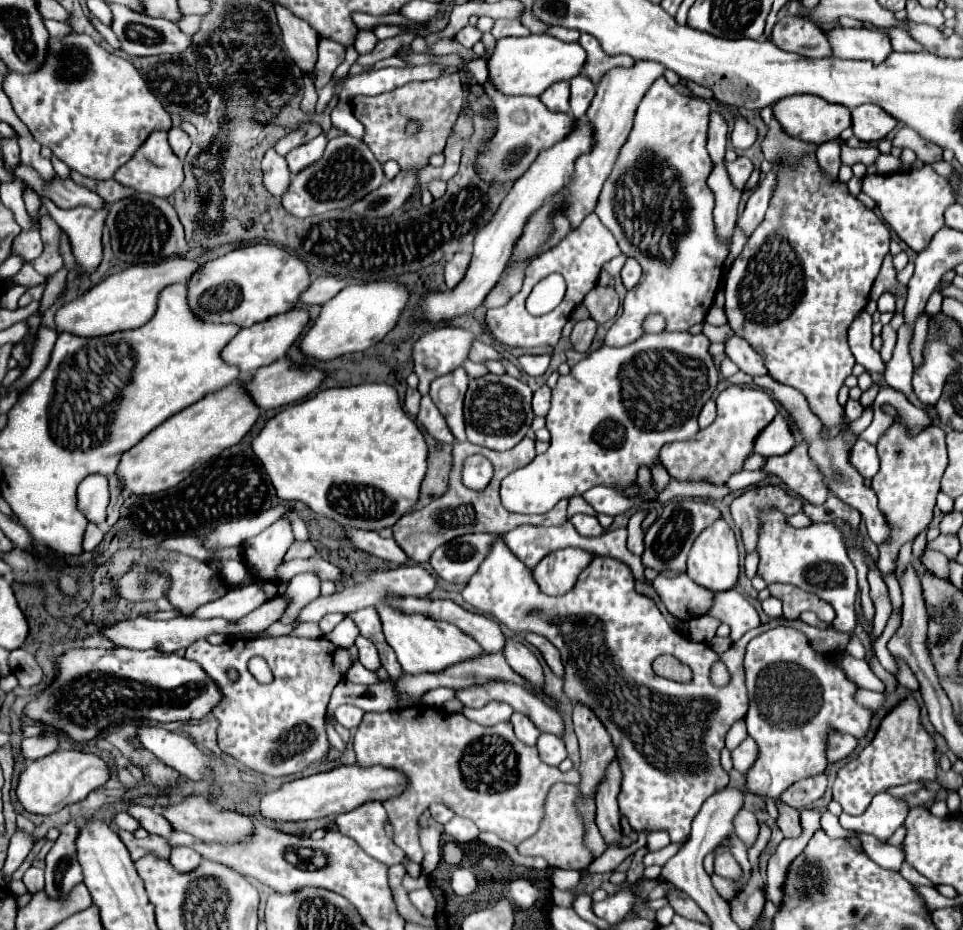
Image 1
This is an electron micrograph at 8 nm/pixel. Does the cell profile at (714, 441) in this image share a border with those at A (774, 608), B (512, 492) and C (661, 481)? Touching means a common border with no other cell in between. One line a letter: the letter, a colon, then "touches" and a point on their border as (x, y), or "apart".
A: apart
B: touches (677, 440)
C: touches (665, 469)

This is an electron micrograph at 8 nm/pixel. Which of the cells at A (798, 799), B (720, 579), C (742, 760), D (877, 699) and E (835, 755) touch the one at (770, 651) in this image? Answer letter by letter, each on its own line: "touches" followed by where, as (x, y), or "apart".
A: touches (798, 780)
B: apart
C: touches (757, 753)
D: touches (860, 702)
E: touches (837, 732)

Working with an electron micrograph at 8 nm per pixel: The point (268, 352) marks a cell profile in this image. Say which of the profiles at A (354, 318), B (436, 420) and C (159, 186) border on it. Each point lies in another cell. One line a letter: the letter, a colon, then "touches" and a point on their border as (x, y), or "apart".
A: touches (302, 333)
B: apart
C: apart

